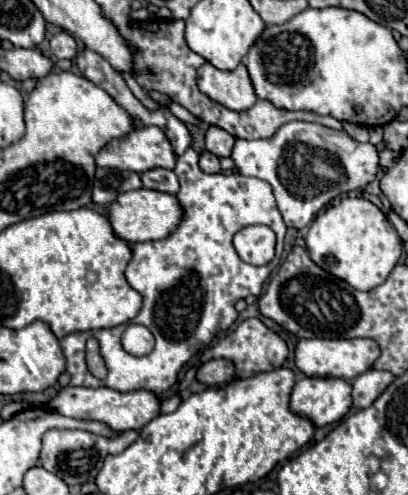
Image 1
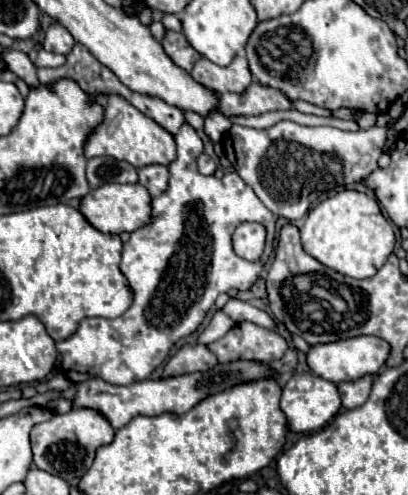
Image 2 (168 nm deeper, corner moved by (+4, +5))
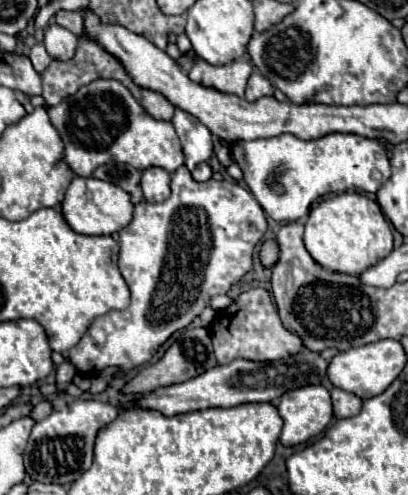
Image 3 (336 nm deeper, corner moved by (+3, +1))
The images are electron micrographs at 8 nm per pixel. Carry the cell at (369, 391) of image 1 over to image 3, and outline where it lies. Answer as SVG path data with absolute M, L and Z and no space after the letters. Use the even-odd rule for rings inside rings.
M332 388L330 396L332 396L332 408L334 408L336 418L350 418L350 416L358 414L358 410L362 408L362 400L346 390Z

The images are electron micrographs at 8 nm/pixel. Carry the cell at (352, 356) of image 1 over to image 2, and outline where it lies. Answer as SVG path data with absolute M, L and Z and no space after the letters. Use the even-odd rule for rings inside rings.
M355 336L347 340L311 346L307 352L307 364L315 376L339 384L343 380L357 380L365 374L377 374L379 368L385 364L387 356L389 356L389 344L385 340L377 336Z

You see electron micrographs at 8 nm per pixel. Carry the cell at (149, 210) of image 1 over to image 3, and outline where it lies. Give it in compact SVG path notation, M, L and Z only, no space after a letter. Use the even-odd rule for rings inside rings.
M76 176L62 200L62 216L68 222L68 226L78 234L112 234L122 230L122 226L130 224L134 204L130 202L130 196L112 182L98 180L94 176L82 178Z

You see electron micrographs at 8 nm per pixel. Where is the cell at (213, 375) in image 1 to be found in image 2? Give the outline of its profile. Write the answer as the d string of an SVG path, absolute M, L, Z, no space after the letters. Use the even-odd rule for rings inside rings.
M203 344L183 346L165 366L163 376L183 376L193 372L207 372L217 366L217 358Z

